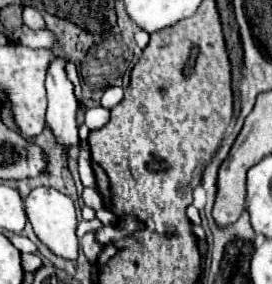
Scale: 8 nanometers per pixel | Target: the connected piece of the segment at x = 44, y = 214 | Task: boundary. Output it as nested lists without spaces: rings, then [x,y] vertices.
[[[35,188],[25,198],[25,212],[29,222],[33,224],[33,230],[37,238],[57,256],[65,260],[77,260],[79,256],[79,238],[75,234],[77,230],[77,218],[75,218],[75,204],[69,196],[53,190],[53,188]]]

